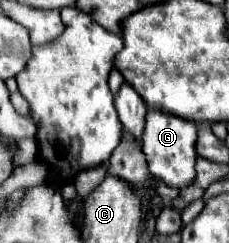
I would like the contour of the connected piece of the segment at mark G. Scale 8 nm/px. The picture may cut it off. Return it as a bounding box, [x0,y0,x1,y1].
[141,109,197,189]

